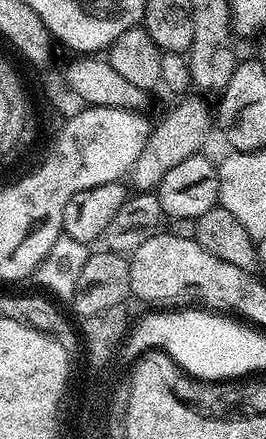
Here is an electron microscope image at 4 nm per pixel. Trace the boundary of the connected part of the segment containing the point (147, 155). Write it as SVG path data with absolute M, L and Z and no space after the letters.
M181 98L177 107L172 107L165 113L164 120L153 126L146 145L142 145L142 153L138 153L138 161L134 161L130 172L133 183L131 186L136 186L137 192L148 193L159 188L162 177L166 177L166 173L170 173L174 165L179 165L180 162L186 161L186 157L197 154L203 148L200 146L207 141L208 130L214 127L213 114L211 117L198 100L188 98Z

